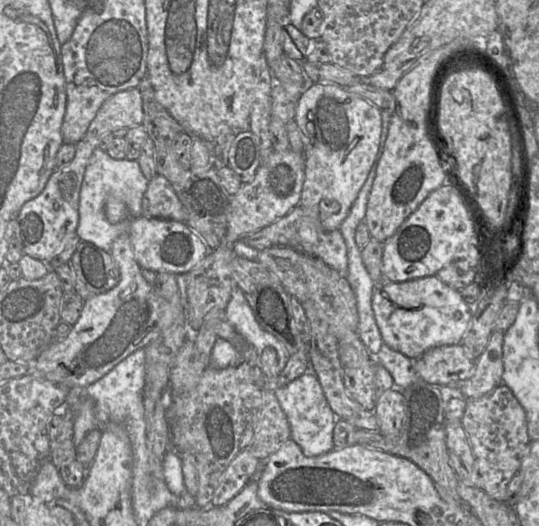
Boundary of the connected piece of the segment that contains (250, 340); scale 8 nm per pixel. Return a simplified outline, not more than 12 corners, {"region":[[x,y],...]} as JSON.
{"region":[[234,288],[225,320],[261,353],[277,352],[278,370],[290,354],[263,330],[239,288]]}

